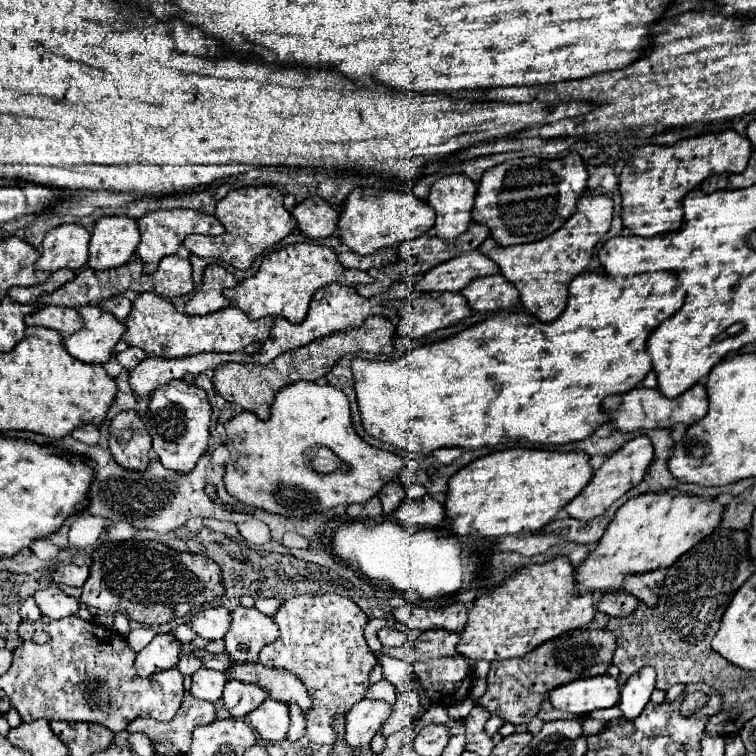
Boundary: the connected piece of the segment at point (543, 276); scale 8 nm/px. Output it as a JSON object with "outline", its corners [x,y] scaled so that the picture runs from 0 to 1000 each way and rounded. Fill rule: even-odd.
{"outline":[[[775,257],[762,270],[762,280],[735,310],[722,312],[712,320],[653,328],[646,333],[646,341],[661,352],[667,368],[685,381],[693,407],[717,426],[730,426],[743,415],[751,397],[751,376],[778,352],[783,341],[783,328],[807,304],[810,296],[812,270],[807,259]]]}

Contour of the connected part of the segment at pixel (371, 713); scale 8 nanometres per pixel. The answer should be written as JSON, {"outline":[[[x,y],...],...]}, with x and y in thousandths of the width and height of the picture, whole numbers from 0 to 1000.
{"outline":[[[476,926],[476,931],[468,931],[466,939],[458,944],[455,979],[463,987],[489,984],[492,974],[505,963],[516,942],[519,942],[519,934],[513,929]]]}

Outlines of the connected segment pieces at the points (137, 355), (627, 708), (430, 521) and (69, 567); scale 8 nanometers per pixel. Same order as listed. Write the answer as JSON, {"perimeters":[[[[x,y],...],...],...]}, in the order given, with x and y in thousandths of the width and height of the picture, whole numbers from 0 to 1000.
{"perimeters":[[[[169,460],[159,468],[153,468],[153,476],[169,491],[176,489],[184,480],[185,476],[190,476],[196,468],[185,460]]],[[[852,881],[839,894],[831,897],[817,926],[817,937],[823,939],[828,952],[839,952],[841,947],[847,947],[852,934],[860,929],[860,918],[865,915],[865,902],[868,902],[868,889],[860,881]]],[[[563,653],[556,661],[540,659],[519,685],[556,698],[579,698],[590,690],[590,675],[587,667],[582,667],[569,653]]],[[[85,746],[69,759],[69,767],[74,772],[90,772],[90,775],[111,775],[114,765],[116,765],[116,749],[101,749],[101,746]]]]}

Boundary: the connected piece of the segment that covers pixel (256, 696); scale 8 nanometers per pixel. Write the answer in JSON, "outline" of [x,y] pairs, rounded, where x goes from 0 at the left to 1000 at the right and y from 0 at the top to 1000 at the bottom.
{"outline":[[[302,899],[296,907],[296,937],[304,942],[307,950],[323,950],[336,937],[341,937],[354,918],[339,905],[323,905],[317,899]]]}

